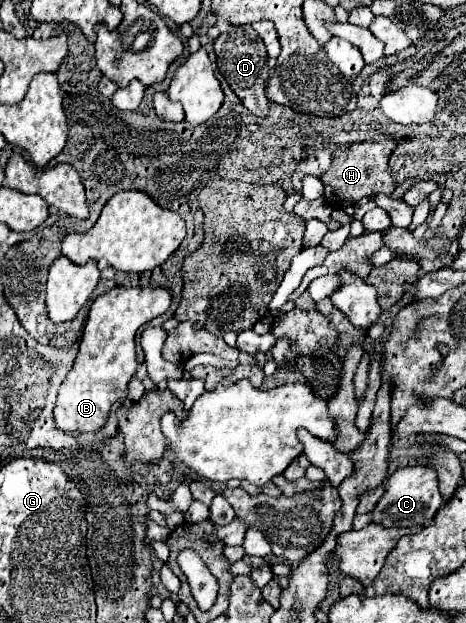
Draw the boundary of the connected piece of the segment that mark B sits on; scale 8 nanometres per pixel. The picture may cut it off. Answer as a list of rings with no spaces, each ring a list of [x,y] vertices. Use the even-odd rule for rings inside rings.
[[[115,287],[113,291],[97,297],[91,305],[89,319],[79,343],[79,353],[73,369],[63,381],[57,405],[55,405],[55,425],[67,433],[87,433],[99,431],[109,415],[109,407],[115,401],[127,397],[127,383],[135,375],[135,333],[147,321],[159,317],[169,309],[171,293],[161,287]]]

